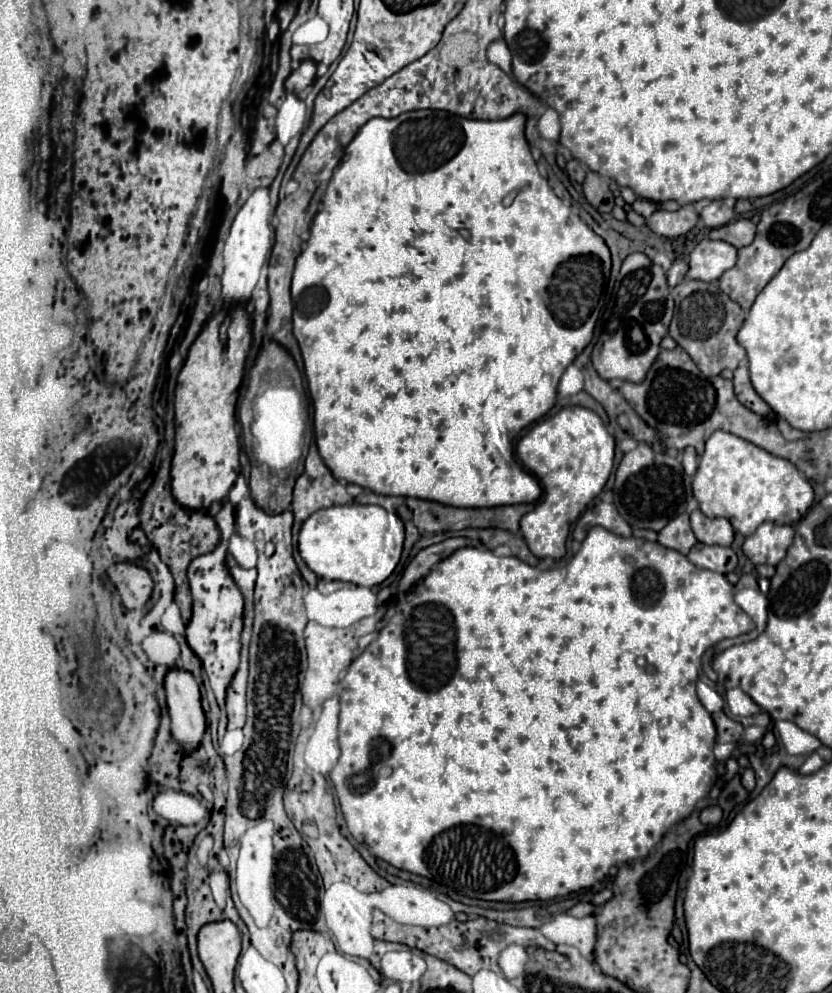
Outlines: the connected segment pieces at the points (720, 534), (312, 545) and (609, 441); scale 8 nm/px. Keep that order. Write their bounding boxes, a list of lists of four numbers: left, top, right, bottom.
[[691,510,733,546],[299,504,405,586],[517,406,615,560]]

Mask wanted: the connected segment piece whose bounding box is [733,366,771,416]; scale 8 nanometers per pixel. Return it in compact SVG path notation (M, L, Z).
M739 366L735 370L733 382L735 382L735 396L737 396L737 400L741 400L741 404L745 404L749 410L757 412L759 416L771 416L771 408L765 404L765 400L751 386L747 366Z

